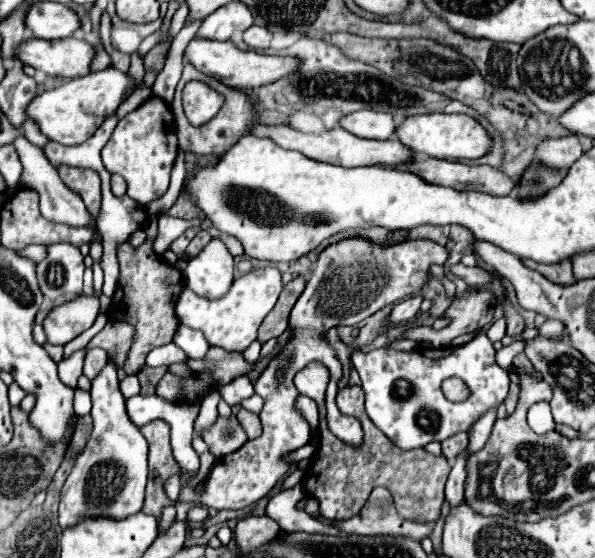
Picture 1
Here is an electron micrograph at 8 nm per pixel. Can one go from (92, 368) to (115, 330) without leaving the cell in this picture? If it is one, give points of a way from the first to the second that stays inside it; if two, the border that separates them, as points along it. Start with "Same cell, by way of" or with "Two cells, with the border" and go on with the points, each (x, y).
Two cells, with the border (85, 353), (88, 353), (90, 349), (104, 349), (105, 351), (107, 351), (110, 361)

